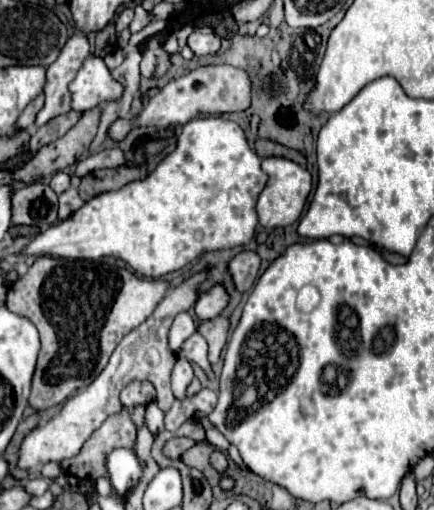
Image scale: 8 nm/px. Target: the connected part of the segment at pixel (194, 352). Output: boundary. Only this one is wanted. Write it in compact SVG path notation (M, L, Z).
M194 333L192 337L188 337L178 351L178 357L184 357L188 361L198 363L210 377L214 377L212 371L210 371L210 363L208 363L206 355L208 355L208 345L206 345L206 339L200 333Z

